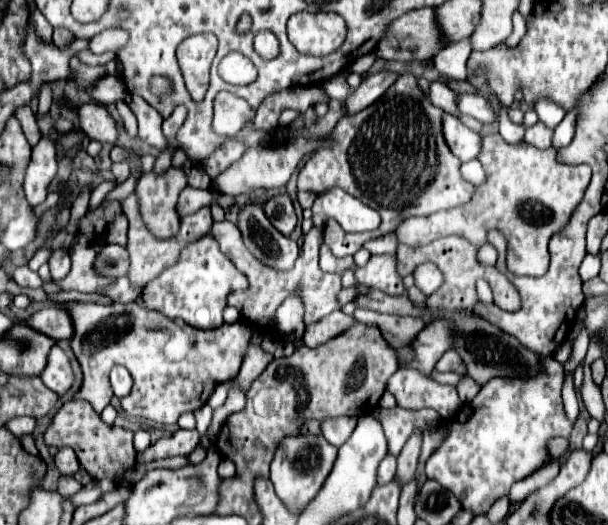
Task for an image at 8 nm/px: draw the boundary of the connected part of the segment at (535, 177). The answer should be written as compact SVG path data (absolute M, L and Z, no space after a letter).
M498 132L482 138L478 160L486 170L486 184L476 188L472 200L454 210L404 220L394 232L398 242L420 246L442 236L458 234L474 244L484 244L486 232L498 228L508 238L508 270L518 276L544 276L550 264L548 242L568 226L574 210L582 202L590 182L590 168L558 162L554 148L540 150L526 142L516 146L506 144Z

